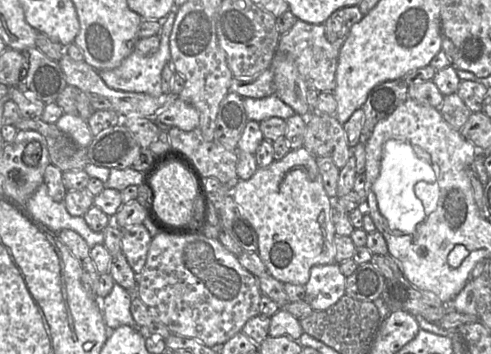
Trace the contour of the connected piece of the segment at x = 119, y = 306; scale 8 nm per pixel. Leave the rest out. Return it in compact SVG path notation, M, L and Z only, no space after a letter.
M115 283L102 303L102 316L105 325L111 329L116 329L122 325L136 328L130 312L131 301L131 294Z

